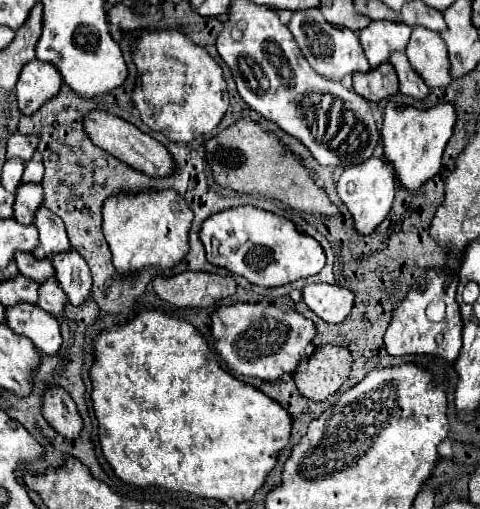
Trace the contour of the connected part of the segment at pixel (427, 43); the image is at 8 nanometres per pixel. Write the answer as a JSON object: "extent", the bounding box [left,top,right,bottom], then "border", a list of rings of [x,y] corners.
{"extent":[405,27,451,87],"border":[[[413,27],[411,43],[405,53],[413,69],[429,87],[447,87],[451,83],[451,63],[439,33],[427,31],[425,27]]]}

